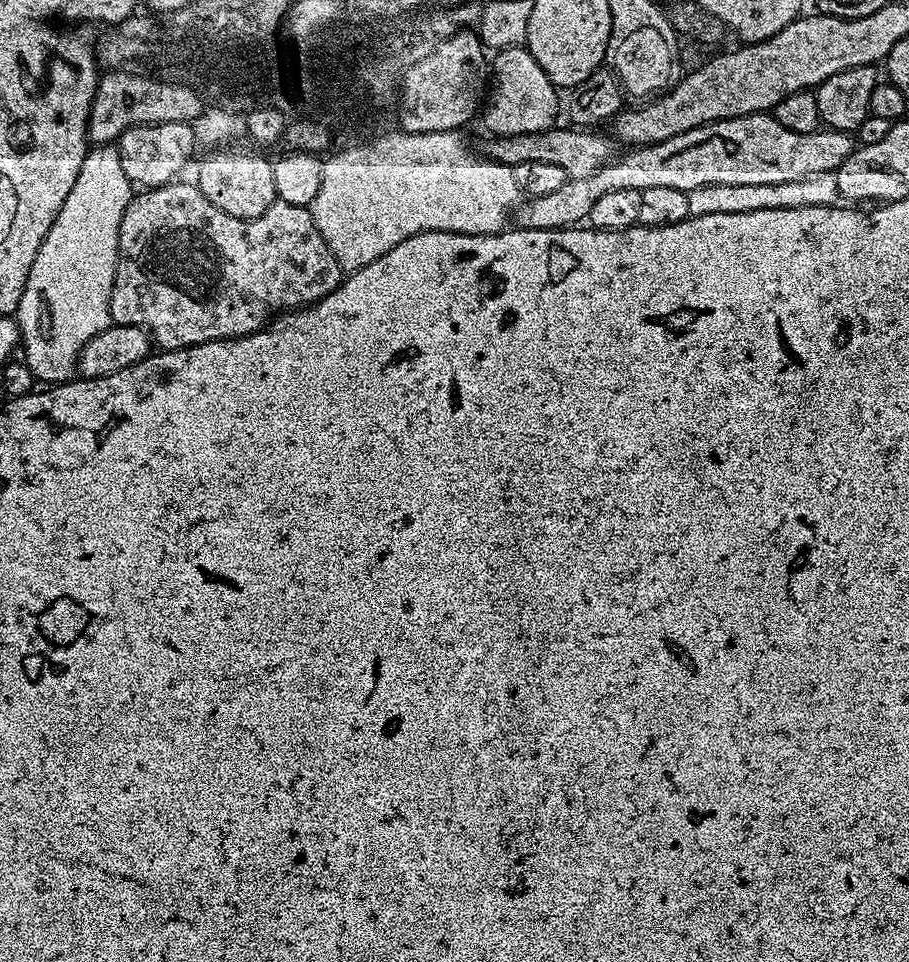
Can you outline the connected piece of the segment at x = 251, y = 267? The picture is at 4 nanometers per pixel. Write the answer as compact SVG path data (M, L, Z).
M180 183L163 184L160 188L149 188L133 195L132 201L126 206L126 214L122 214L122 226L118 234L116 273L110 294L112 324L143 328L152 337L153 345L160 350L189 348L198 346L202 342L237 340L259 332L273 318L289 310L299 310L307 305L317 304L319 300L326 298L326 294L330 294L339 286L342 273L338 262L334 254L330 254L330 246L326 246L326 238L322 238L318 226L314 226L314 218L307 207L294 206L290 202L276 199L270 206L270 210L266 210L266 214L243 220L226 214L226 210L218 210L218 206L214 206L214 202L210 202L210 198L206 198L206 194L202 194L202 190L196 187L195 183Z

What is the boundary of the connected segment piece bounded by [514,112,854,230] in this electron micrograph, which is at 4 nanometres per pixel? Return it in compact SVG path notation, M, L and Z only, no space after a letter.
M767 112L715 120L712 124L686 130L686 134L674 134L674 138L666 138L666 142L633 147L625 151L628 152L625 156L617 155L586 178L570 178L566 186L551 194L521 199L514 208L514 224L517 228L538 230L571 228L587 221L594 202L610 190L674 186L674 190L688 193L703 184L759 186L798 182L798 178L835 172L854 151L852 140L847 132L831 130L795 133Z

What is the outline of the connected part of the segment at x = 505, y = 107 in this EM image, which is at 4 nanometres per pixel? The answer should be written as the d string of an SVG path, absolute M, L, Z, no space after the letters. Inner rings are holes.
M527 47L501 48L490 64L490 91L482 108L482 120L492 136L534 134L553 127L558 89L528 53Z

